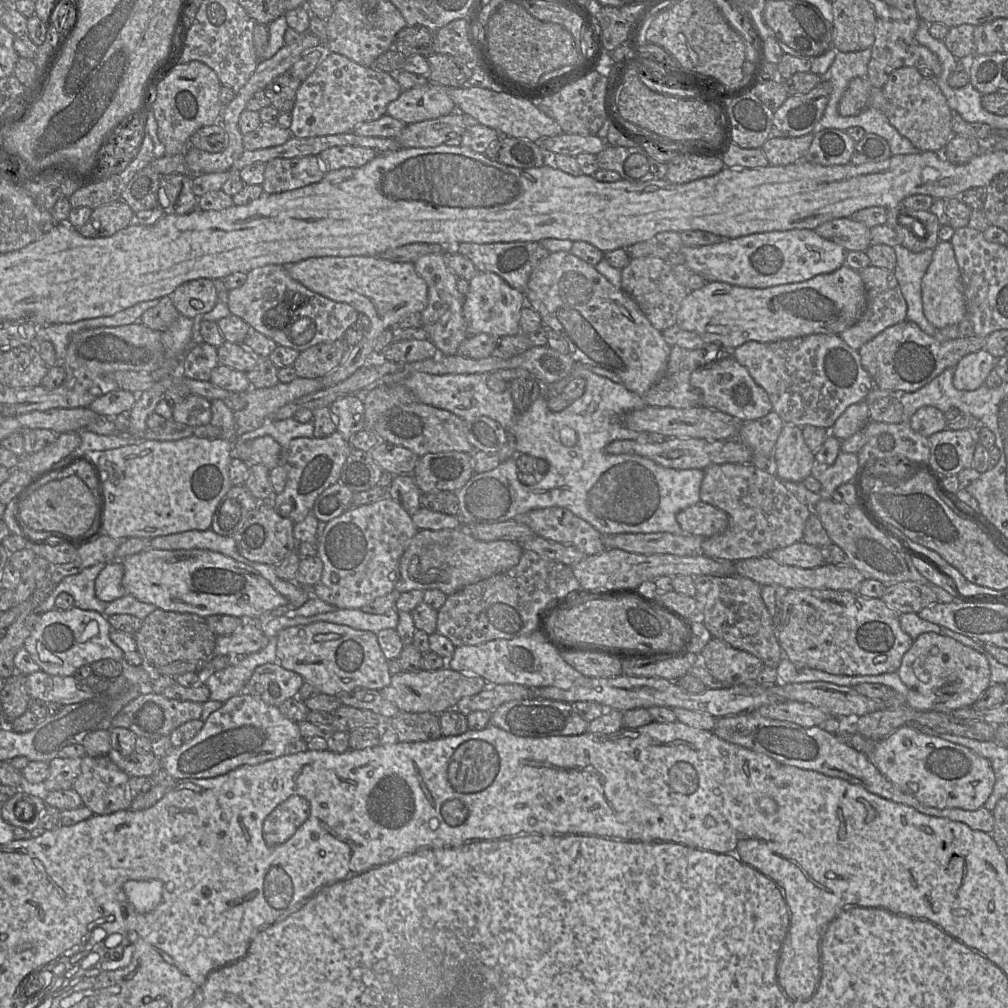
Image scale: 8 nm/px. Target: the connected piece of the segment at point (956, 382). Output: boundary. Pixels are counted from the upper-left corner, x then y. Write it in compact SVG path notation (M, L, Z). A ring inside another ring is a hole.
M985 349L964 356L954 368L953 386L961 391L973 391L984 385L997 359Z

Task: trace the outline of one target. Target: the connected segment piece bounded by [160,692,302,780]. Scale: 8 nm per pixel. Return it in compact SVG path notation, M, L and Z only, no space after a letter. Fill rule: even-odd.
M241 692L224 702L204 721L200 732L180 747L172 747L161 759L161 767L176 780L213 778L224 775L240 766L256 765L286 754L287 745L302 738L297 723L281 714L278 707L269 705L249 693Z

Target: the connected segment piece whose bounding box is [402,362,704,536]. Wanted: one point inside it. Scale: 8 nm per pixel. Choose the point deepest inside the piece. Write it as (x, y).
(626, 493)

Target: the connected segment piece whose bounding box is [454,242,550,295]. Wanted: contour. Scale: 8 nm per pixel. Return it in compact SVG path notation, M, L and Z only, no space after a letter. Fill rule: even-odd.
M509 242L491 244L461 243L457 245L454 250L455 252L468 258L474 264L478 272L495 273L511 287L521 291L524 295L532 271L539 264L539 262L548 257L550 254L550 252L539 242Z

